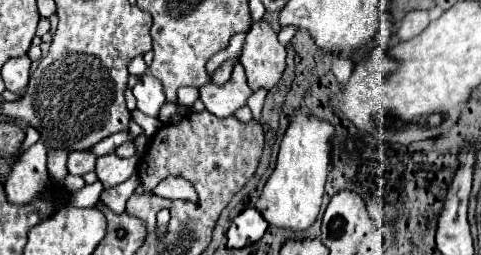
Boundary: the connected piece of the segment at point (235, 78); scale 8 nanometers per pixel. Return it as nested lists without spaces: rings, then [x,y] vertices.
[[[237,63],[237,67],[233,69],[231,79],[225,85],[203,85],[199,89],[201,101],[205,103],[205,109],[217,117],[229,117],[233,115],[237,109],[241,109],[249,95],[251,95],[251,87],[245,83],[245,69],[241,67],[241,63]]]

